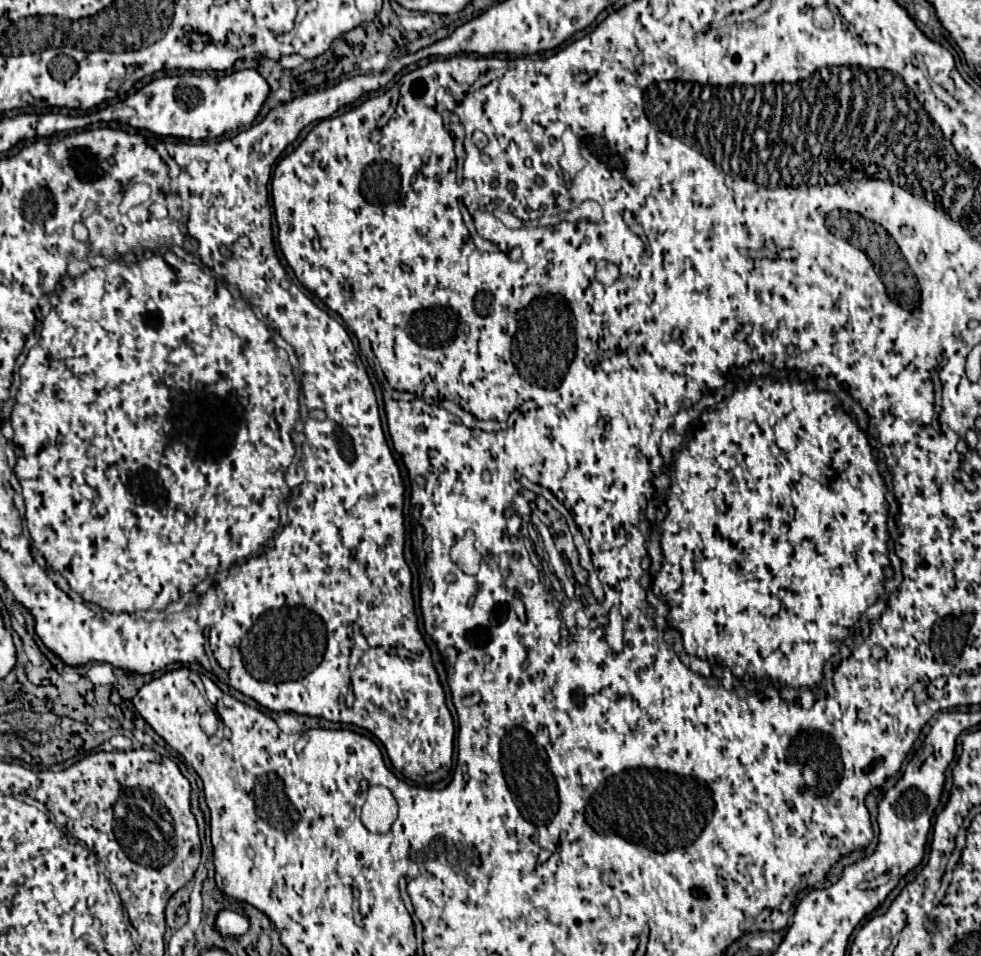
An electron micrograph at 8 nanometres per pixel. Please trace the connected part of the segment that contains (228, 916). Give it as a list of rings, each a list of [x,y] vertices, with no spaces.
[[[225,910],[225,912],[221,912],[217,916],[217,926],[227,936],[241,936],[241,934],[245,934],[249,930],[249,920],[243,914]]]

